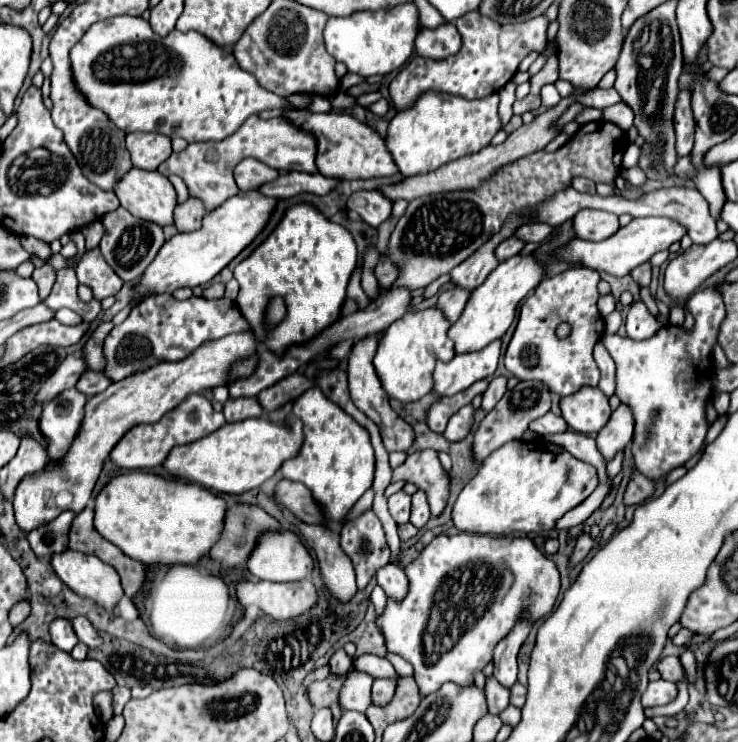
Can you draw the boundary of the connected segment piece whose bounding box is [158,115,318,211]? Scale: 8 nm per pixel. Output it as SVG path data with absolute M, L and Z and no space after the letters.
M252 115L244 121L244 125L224 141L204 141L204 143L190 143L184 151L172 153L158 171L162 175L178 175L188 187L188 193L194 197L200 197L206 205L206 211L216 209L222 205L228 197L238 193L238 187L234 183L232 171L236 163L240 163L246 157L254 157L262 163L266 163L272 169L284 169L284 171L304 171L304 173L316 173L316 149L318 141L312 133L306 129L300 129L292 125L284 115L274 119L260 119L258 115Z

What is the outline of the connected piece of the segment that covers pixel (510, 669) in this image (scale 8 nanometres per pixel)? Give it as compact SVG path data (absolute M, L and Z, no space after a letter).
M520 617L520 621L516 621L516 625L512 627L512 633L508 633L508 637L504 637L494 649L494 677L506 687L512 687L516 683L516 657L530 629L532 621L528 621L528 617Z

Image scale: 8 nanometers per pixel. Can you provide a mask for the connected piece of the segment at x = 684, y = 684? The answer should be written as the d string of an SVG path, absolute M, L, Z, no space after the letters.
M685 670L684 681L677 683L677 687L678 695L670 705L656 706L652 707L652 709L646 709L646 711L644 711L646 717L656 717L656 715L668 715L668 717L672 717L672 715L678 715L680 711L683 711L689 700L687 673Z

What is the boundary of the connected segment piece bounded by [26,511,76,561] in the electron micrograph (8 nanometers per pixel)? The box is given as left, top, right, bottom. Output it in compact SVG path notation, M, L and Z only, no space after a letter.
M64 511L48 525L42 525L26 535L32 551L42 561L50 561L52 555L64 553L68 549L68 529L70 529L74 517L76 515L72 511Z

